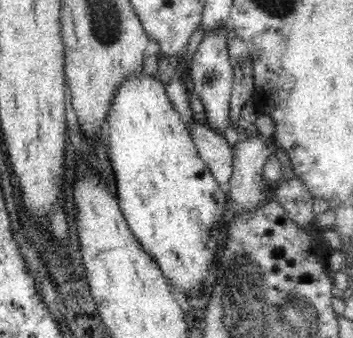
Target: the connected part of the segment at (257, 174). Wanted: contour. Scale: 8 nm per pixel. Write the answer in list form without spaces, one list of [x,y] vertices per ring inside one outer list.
[[[255,132],[232,146],[233,171],[226,189],[227,197],[239,208],[255,209],[267,184],[263,177],[266,159],[275,151],[275,141]]]

